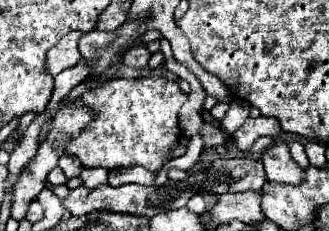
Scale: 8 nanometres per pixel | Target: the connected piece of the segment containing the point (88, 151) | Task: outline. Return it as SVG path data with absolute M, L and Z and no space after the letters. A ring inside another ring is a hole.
M143 77L137 81L113 79L105 87L85 93L95 117L77 139L67 143L65 153L77 157L83 167L103 167L113 171L143 165L149 171L157 171L179 145L181 131L177 125L177 113L187 97L189 95L183 93L177 83L165 77Z

